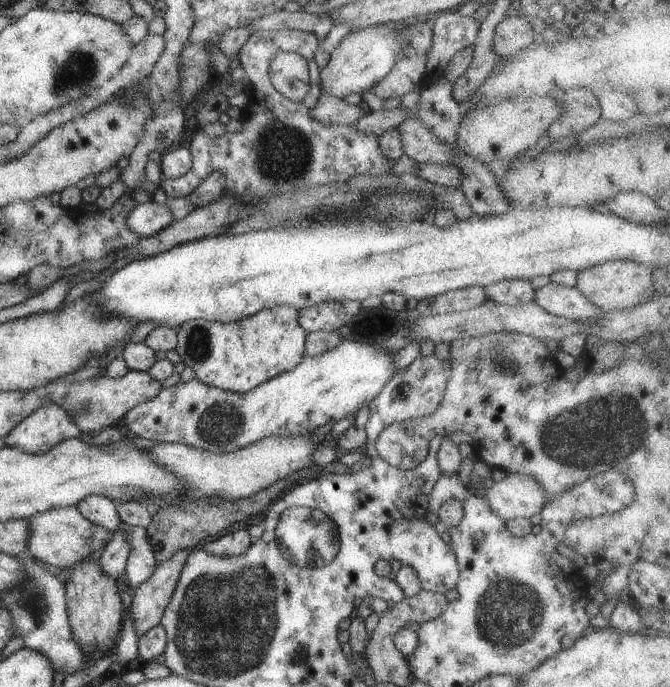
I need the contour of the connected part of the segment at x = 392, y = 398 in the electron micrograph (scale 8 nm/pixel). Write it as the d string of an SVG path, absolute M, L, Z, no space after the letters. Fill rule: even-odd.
M419 354L405 368L397 370L379 390L379 394L367 404L368 419L365 423L366 442L375 444L378 434L390 424L415 417L425 417L433 411L442 401L443 391L449 380L450 362L443 361L435 354L422 356Z

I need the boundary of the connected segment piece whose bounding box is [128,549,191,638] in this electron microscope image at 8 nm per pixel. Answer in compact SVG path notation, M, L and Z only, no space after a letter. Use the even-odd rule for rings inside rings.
M191 549L178 550L167 560L158 562L153 574L133 592L128 611L137 638L149 628L160 624L162 612L169 602L189 552Z

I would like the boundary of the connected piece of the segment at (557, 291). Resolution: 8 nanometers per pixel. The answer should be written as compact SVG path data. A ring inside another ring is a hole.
M549 281L535 290L533 301L539 308L573 322L593 322L602 310L589 302L577 287L568 287Z

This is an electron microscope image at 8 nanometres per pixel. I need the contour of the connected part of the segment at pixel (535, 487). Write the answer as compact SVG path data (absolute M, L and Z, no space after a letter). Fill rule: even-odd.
M508 473L497 482L490 481L479 495L491 512L503 521L542 514L542 508L548 502L543 488L531 476L517 473Z

